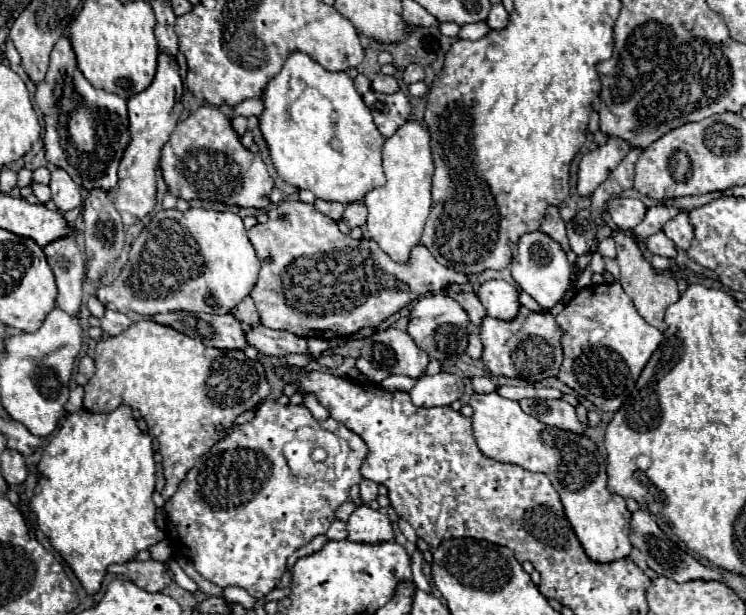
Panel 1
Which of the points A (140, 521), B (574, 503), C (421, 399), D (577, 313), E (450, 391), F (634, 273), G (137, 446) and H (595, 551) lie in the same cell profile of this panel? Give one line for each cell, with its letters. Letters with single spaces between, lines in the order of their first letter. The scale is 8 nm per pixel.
A G
B H
C E
D
F

